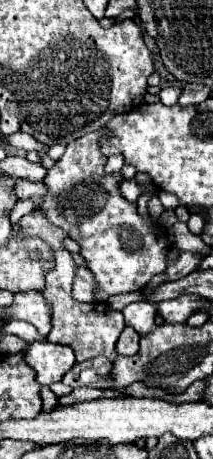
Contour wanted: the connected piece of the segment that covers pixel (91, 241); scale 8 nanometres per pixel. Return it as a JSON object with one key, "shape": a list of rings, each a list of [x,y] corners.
{"shape":[[[105,127],[67,145],[65,155],[45,177],[49,193],[39,205],[43,205],[43,211],[53,225],[67,229],[71,239],[81,245],[81,255],[87,259],[87,267],[99,283],[99,297],[101,301],[107,301],[117,293],[139,291],[151,277],[163,273],[167,267],[169,241],[165,233],[155,233],[149,223],[139,217],[135,203],[123,201],[123,197],[115,193],[121,173],[109,177],[103,175],[107,157],[101,153],[101,135],[105,135]]]}

